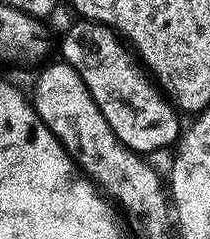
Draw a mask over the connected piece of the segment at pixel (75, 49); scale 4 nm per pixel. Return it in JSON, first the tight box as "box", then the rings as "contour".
{"box":[59,19,180,153],"contour":[[[79,19],[64,33],[59,51],[63,54],[60,55],[62,62],[73,65],[73,69],[81,73],[81,81],[85,81],[89,93],[93,93],[93,101],[97,101],[97,109],[105,113],[105,121],[109,121],[115,136],[129,150],[148,153],[159,151],[162,147],[174,148],[179,142],[180,112],[152,82],[126,42],[110,27]]]}

